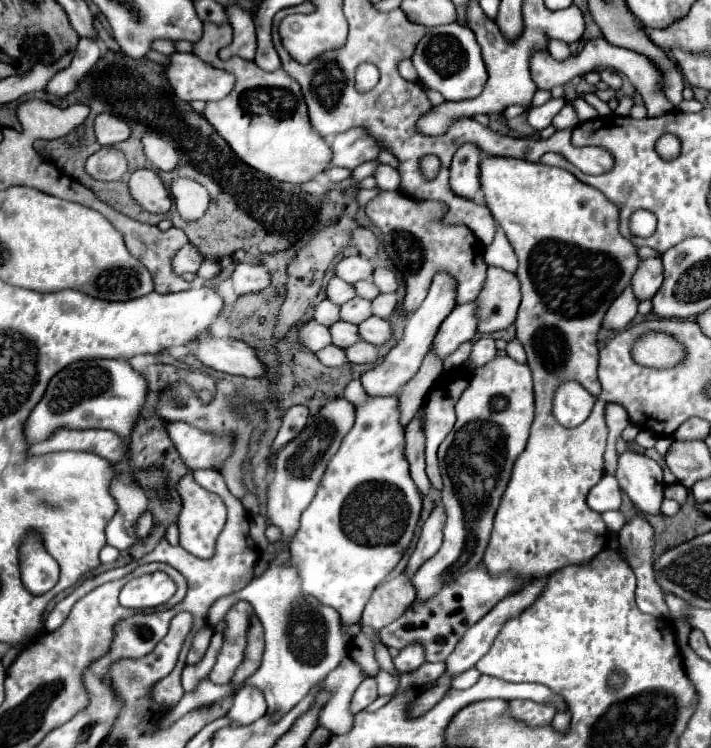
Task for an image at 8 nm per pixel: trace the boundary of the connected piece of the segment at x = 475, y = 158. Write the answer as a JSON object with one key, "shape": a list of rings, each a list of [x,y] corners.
{"shape":[[[466,142],[462,144],[450,166],[449,184],[454,194],[466,196],[468,200],[474,200],[480,188],[480,162],[484,158],[484,152],[478,148],[478,144]]]}

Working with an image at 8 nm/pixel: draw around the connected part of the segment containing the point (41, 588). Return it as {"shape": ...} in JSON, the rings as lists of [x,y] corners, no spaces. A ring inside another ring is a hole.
{"shape":[[[30,534],[20,548],[20,572],[24,586],[32,594],[48,592],[58,582],[58,564],[34,534]]]}

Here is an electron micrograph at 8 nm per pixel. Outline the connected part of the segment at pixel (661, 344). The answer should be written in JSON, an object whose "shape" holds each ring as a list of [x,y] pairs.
{"shape":[[[648,332],[634,346],[634,360],[650,364],[652,368],[670,368],[670,364],[678,364],[678,360],[682,360],[682,348],[678,348],[670,336]]]}

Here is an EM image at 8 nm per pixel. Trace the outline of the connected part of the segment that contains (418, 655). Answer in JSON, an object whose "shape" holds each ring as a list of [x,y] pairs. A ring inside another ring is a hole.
{"shape":[[[412,644],[410,648],[404,648],[400,650],[398,658],[394,658],[394,666],[400,674],[404,672],[412,672],[416,670],[420,664],[424,664],[424,658],[422,658],[422,648],[418,648],[418,644]]]}

